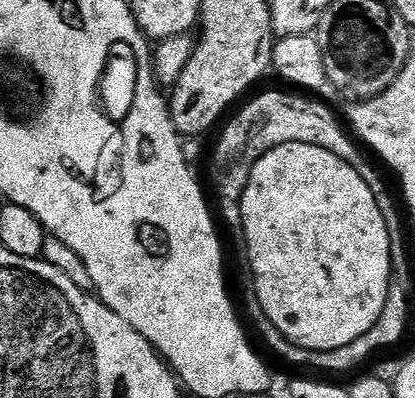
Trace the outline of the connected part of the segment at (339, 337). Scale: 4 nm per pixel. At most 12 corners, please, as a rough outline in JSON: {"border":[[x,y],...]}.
{"border":[[310,143],[254,163],[255,300],[303,349],[378,323],[394,243],[374,191]]}

